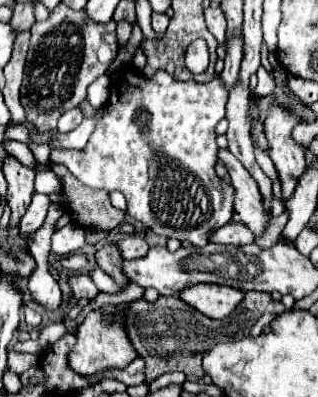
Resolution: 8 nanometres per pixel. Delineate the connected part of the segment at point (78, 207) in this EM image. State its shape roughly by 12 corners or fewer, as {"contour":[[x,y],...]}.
{"contour":[[52,163],[62,181],[70,219],[88,231],[112,231],[124,213],[108,191],[82,185],[64,165]]}

